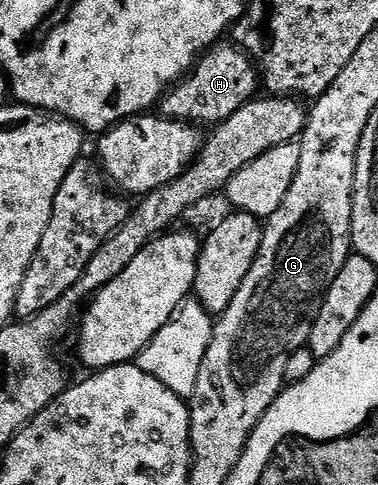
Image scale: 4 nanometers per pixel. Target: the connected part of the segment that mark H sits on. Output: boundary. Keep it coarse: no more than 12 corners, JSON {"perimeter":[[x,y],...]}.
{"perimeter":[[236,44],[206,49],[160,116],[216,127],[258,96]]}

